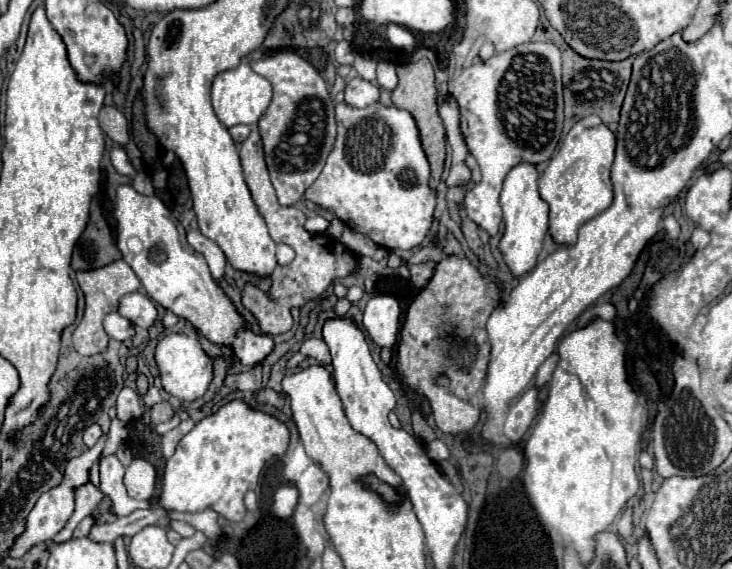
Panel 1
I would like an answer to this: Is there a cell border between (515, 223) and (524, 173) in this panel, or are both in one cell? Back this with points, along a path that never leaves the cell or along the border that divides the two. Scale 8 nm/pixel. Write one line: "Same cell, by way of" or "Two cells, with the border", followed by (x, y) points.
Same cell, by way of (512, 221), (516, 175)

